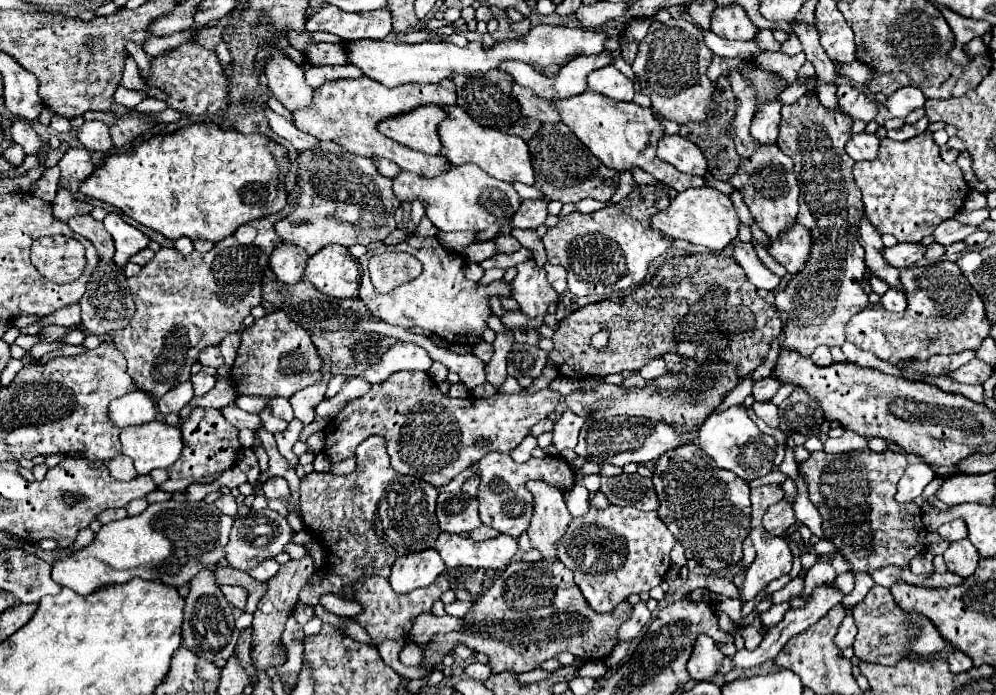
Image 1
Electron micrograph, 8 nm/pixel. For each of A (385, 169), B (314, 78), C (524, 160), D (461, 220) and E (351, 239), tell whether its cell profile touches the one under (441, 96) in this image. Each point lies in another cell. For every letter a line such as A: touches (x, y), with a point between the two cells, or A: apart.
A: touches (390, 160)
B: touches (338, 79)
C: touches (446, 158)
D: touches (425, 177)
E: touches (345, 150)

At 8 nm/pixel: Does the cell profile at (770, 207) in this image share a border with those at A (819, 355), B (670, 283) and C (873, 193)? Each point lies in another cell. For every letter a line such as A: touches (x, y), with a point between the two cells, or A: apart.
A: apart
B: apart
C: apart

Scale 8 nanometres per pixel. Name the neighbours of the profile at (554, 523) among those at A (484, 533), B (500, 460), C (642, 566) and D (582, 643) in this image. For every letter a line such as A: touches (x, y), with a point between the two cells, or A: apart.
A: apart
B: touches (532, 494)
C: touches (561, 538)
D: touches (549, 561)

